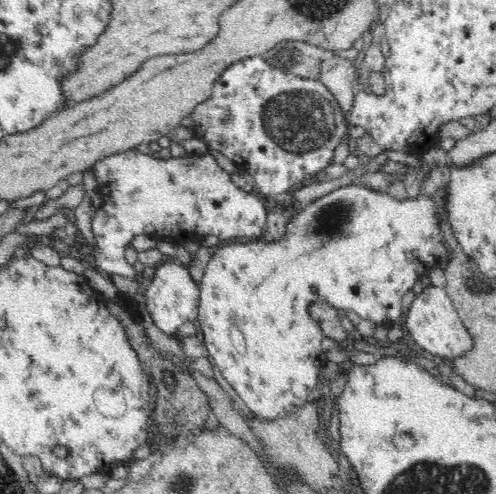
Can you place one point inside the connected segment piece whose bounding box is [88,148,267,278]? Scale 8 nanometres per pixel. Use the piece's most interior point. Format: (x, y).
(186, 196)

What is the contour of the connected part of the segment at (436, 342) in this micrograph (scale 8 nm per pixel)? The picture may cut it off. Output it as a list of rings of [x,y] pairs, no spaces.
[[[427,286],[415,296],[406,314],[405,328],[408,332],[407,338],[418,351],[447,362],[469,351],[473,343],[444,287]]]

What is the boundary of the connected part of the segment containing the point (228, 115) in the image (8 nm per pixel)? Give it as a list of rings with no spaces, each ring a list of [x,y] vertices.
[[[262,56],[228,66],[214,82],[210,98],[190,116],[196,138],[252,175],[259,191],[273,197],[308,186],[305,177],[326,167],[336,170],[330,160],[349,130],[346,114],[322,81],[274,68]]]

